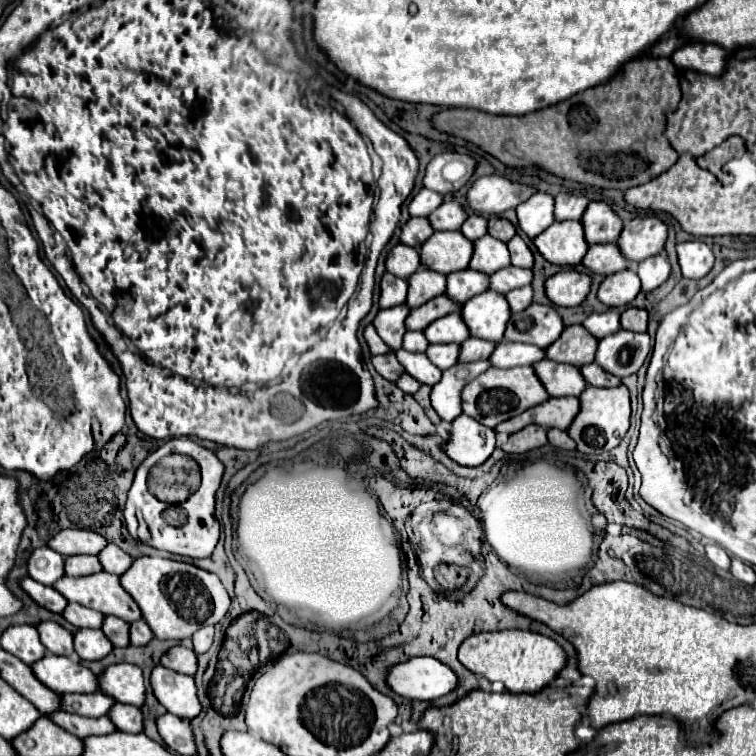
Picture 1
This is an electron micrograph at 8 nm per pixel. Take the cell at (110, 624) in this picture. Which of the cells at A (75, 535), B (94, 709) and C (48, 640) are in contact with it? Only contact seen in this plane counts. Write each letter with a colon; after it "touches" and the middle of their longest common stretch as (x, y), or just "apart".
A: apart
B: apart
C: apart

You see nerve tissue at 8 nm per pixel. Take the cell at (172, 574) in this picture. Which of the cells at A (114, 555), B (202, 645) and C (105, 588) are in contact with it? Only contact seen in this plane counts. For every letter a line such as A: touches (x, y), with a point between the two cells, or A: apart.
A: touches (127, 568)
B: touches (202, 627)
C: touches (130, 596)

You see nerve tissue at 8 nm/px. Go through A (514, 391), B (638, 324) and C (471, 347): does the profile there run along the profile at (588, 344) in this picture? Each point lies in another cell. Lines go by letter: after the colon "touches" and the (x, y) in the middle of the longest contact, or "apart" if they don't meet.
A: apart
B: apart
C: apart

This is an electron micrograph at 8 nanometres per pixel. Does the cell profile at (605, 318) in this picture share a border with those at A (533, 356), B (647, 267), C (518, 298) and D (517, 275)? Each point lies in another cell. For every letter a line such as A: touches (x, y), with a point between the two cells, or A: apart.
A: apart
B: apart
C: apart
D: apart

